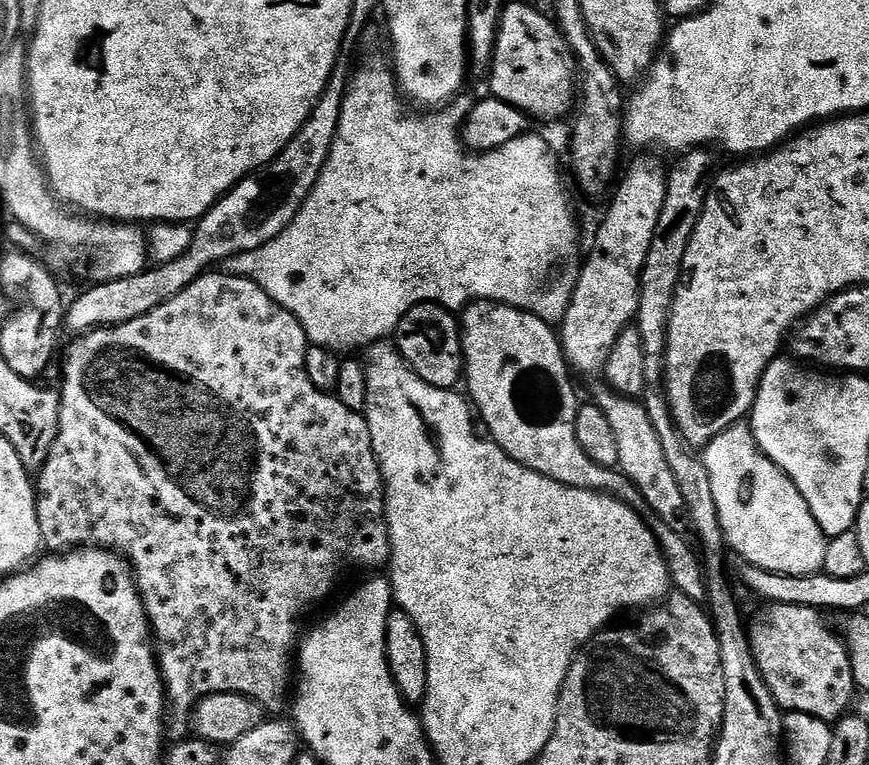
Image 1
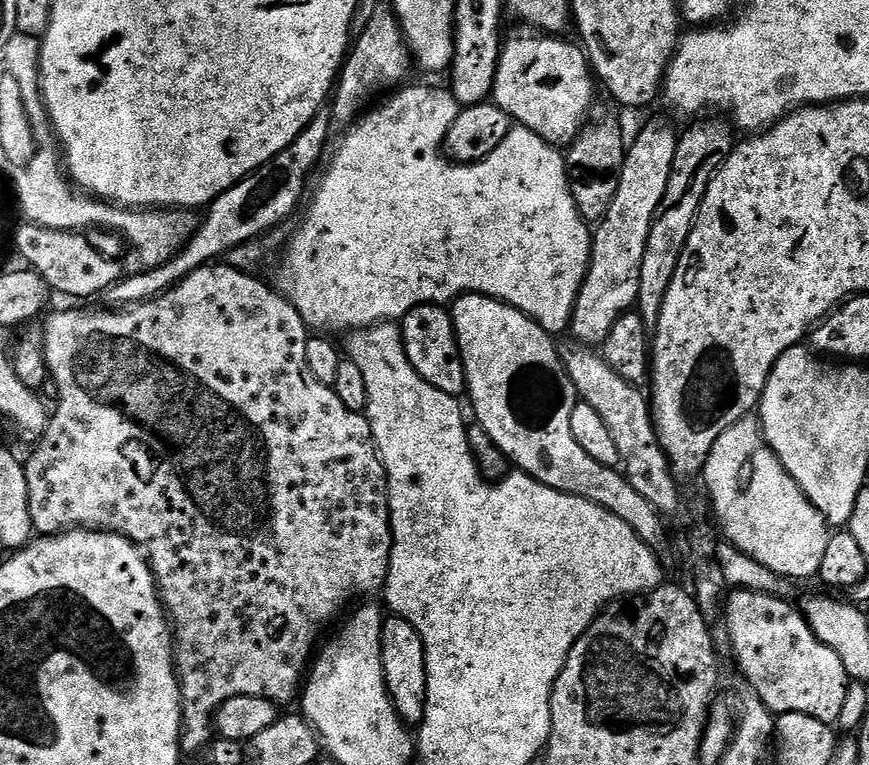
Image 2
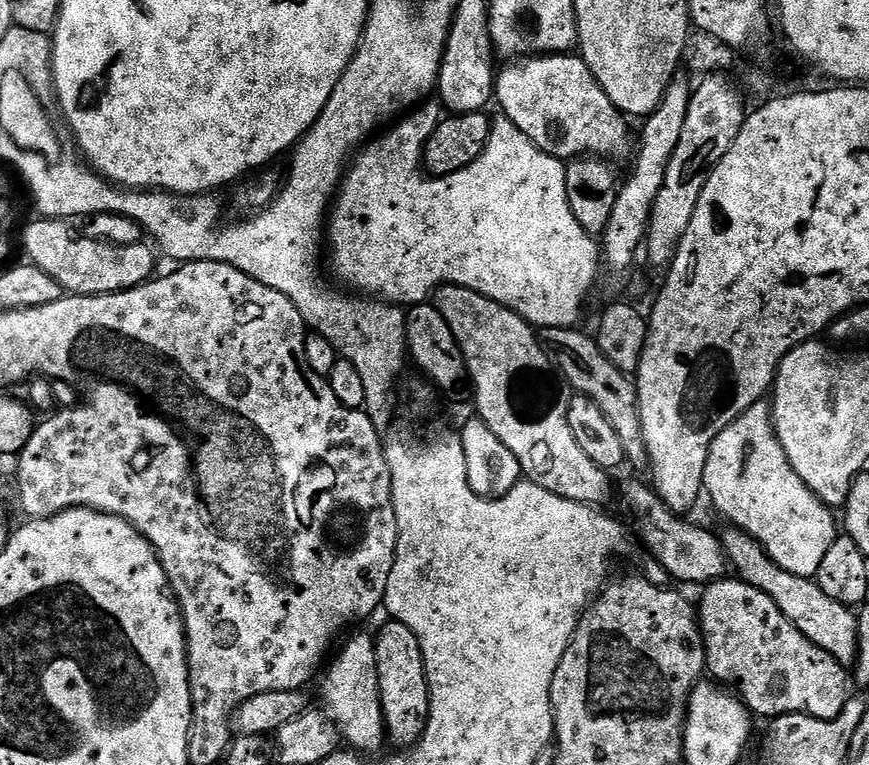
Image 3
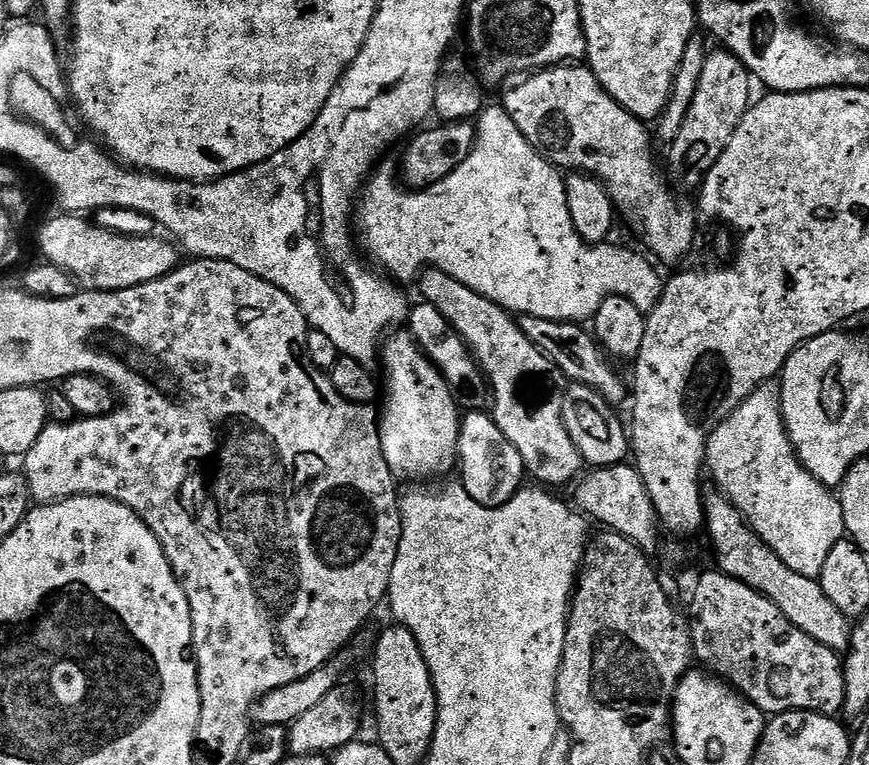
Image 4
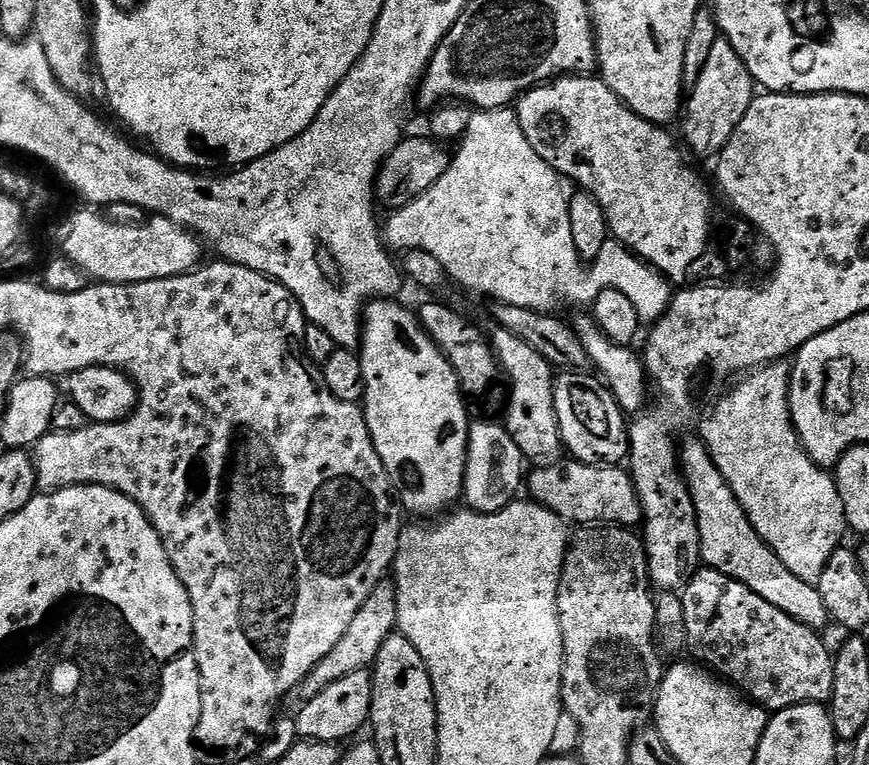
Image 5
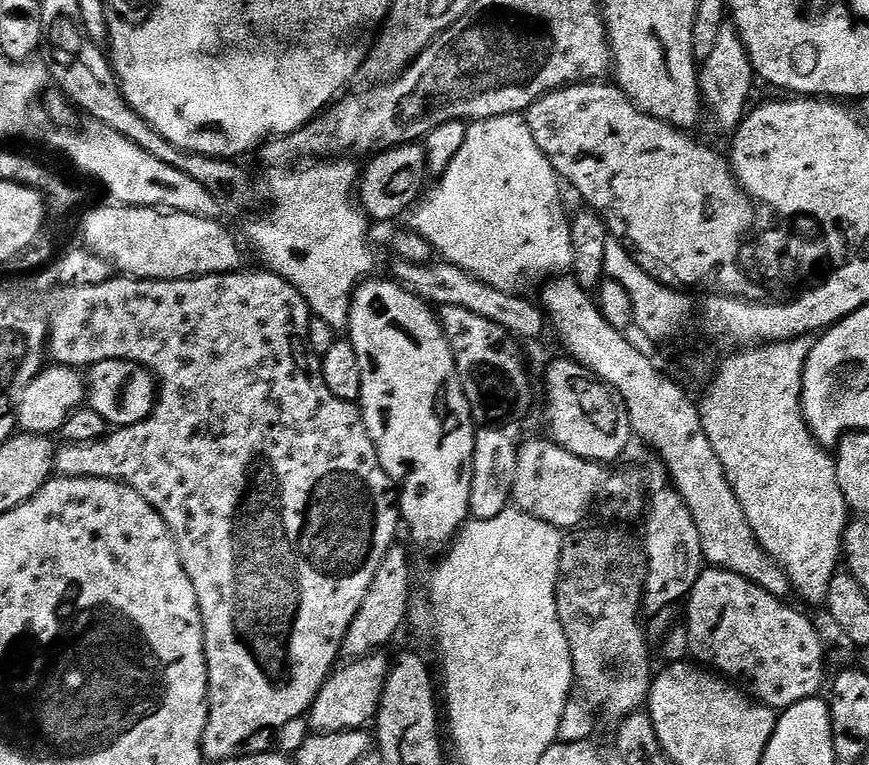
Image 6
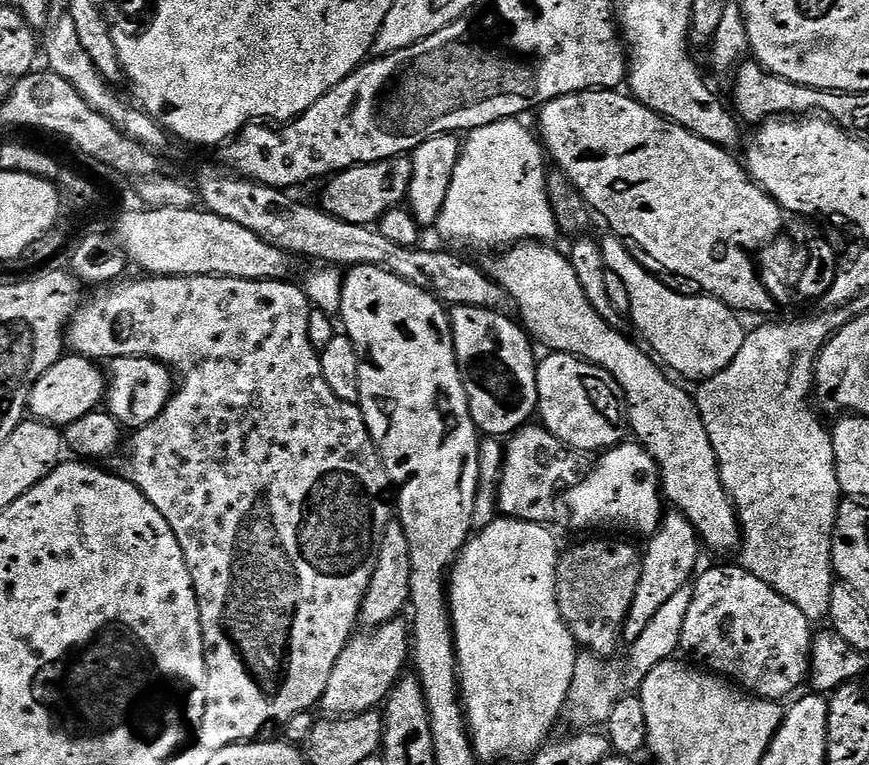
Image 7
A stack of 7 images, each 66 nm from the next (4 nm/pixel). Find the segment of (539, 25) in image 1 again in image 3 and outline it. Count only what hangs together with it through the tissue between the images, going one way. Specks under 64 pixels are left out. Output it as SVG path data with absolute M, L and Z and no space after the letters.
M549 54L546 56L533 56L525 59L523 62L516 62L513 64L516 64L513 68L501 67L499 69L494 85L494 100L497 105L500 103L499 111L507 116L510 122L514 122L514 126L518 126L518 130L522 130L522 134L526 134L526 138L530 138L534 142L534 146L538 146L546 154L556 156L559 160L565 162L571 162L585 156L594 156L603 158L609 162L617 162L616 160L622 159L623 156L627 154L628 147L630 147L630 152L630 149L634 144L634 136L633 133L632 136L628 133L629 121L626 119L623 112L617 110L614 106L614 102L610 102L610 98L606 98L606 90L602 90L602 86L598 86L594 74L586 66L583 56L579 54Z

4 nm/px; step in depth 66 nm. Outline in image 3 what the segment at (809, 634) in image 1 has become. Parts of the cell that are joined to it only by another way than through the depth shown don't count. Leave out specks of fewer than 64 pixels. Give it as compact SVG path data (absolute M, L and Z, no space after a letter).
M728 579L713 580L703 589L704 597L700 604L698 600L700 633L704 636L704 662L710 676L712 672L711 679L735 690L749 713L757 717L775 718L805 712L808 716L823 720L839 718L850 698L849 673L837 660L830 658L826 650L814 646L814 642L810 642L810 638L806 638L806 634L802 634L802 630L798 630L798 626L794 626L786 614L782 614L772 597L750 586L745 580Z

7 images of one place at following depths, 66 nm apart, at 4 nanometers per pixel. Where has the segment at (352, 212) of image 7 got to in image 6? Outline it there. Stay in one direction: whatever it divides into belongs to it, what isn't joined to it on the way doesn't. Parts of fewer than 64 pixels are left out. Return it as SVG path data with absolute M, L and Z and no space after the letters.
M420 142L399 144L396 148L389 148L373 155L369 160L372 161L362 168L358 185L358 203L364 209L364 215L369 221L396 220L421 199L420 191L424 188L424 179L429 179L428 154L425 145Z

